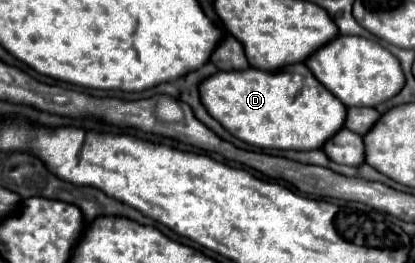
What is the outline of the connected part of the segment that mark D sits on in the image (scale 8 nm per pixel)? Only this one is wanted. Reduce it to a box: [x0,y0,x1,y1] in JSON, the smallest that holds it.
[199,63,345,149]

